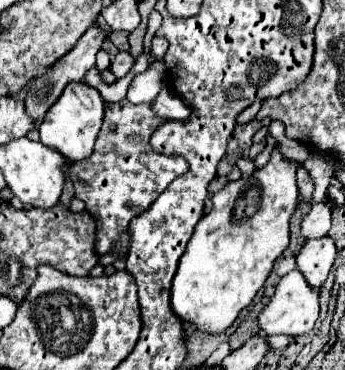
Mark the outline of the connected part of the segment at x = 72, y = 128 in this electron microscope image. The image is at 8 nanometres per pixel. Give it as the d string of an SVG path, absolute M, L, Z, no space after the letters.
M86 82L68 84L68 88L64 88L62 96L46 112L44 122L38 128L40 130L40 142L56 148L58 152L62 152L72 162L86 160L92 154L96 136L100 132L104 108L106 108L106 100L102 98L102 94L96 88L88 86Z

